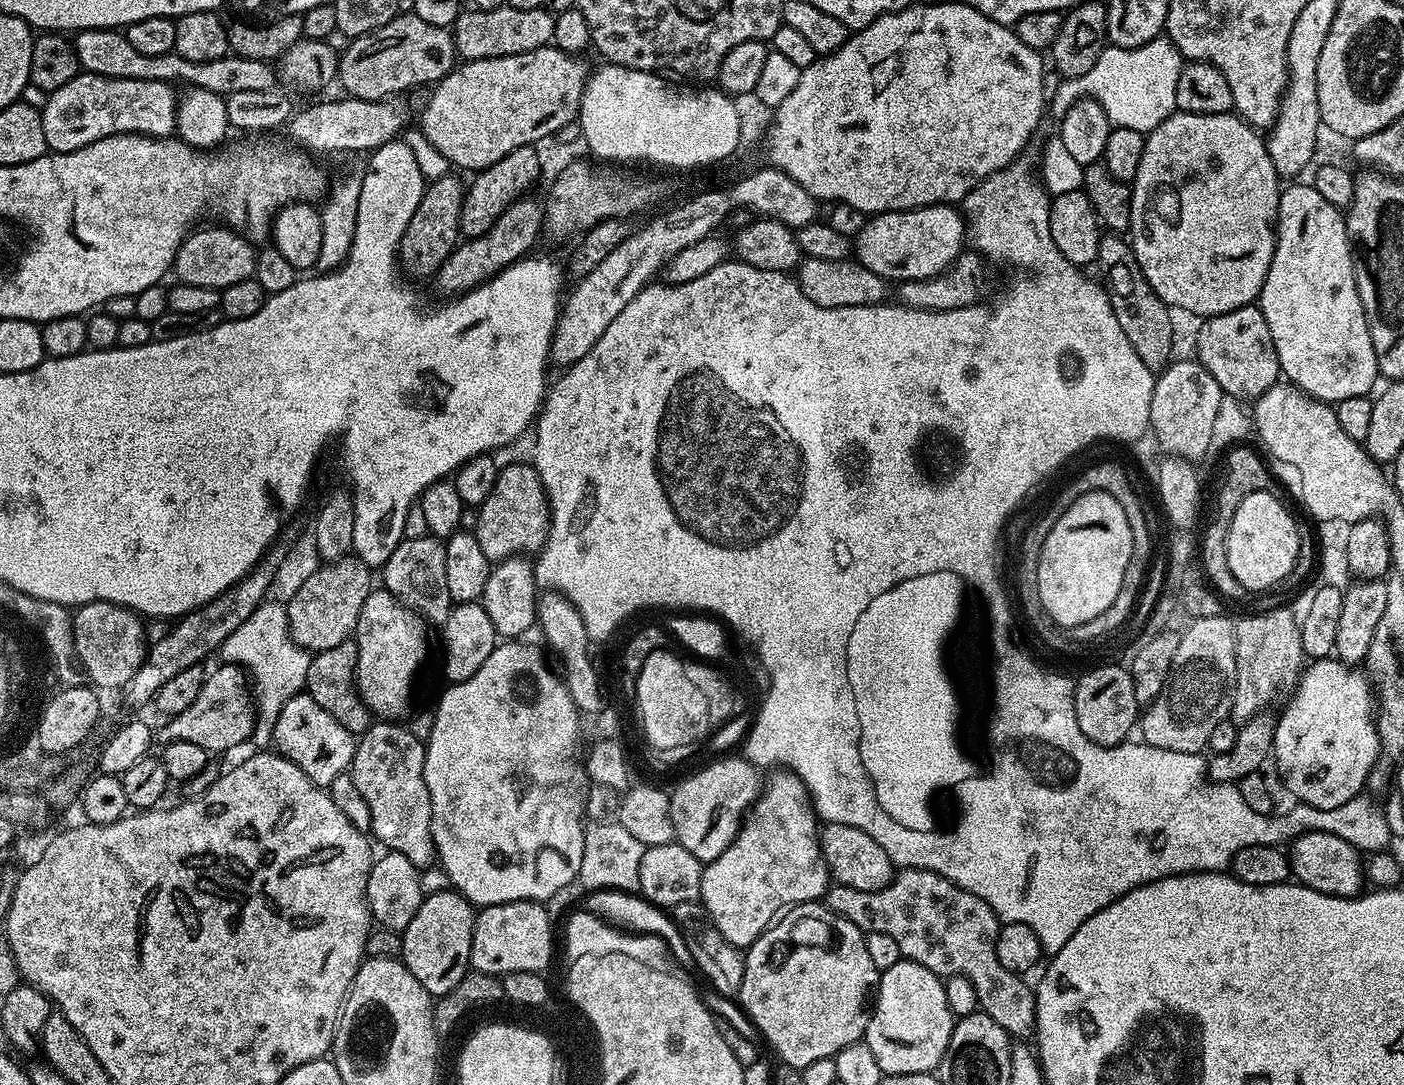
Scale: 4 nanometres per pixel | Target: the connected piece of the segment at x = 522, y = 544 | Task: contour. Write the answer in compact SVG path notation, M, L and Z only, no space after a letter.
M535 463L504 464L494 482L494 490L478 506L474 531L482 554L489 562L508 560L511 556L536 554L548 541L552 525L552 511L548 509L549 496L542 486L542 474Z

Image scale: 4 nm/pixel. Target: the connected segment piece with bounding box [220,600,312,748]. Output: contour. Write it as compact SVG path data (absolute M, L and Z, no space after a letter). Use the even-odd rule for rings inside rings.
M273 600L260 604L223 643L220 656L225 663L238 664L250 675L257 701L252 740L257 747L267 747L273 741L273 728L282 707L307 687L312 657L292 636L287 605Z

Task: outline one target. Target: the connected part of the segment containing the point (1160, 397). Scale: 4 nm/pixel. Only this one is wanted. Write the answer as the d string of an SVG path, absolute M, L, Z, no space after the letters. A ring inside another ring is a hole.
M1197 359L1175 360L1155 377L1156 385L1150 398L1150 429L1165 453L1197 462L1209 455L1210 434L1223 402L1224 391L1214 382L1214 374L1206 370Z

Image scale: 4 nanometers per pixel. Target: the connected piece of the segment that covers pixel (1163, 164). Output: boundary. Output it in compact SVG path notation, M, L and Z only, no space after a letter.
M1177 110L1171 116L1167 116L1154 131L1145 135L1142 162L1138 164L1138 174L1130 182L1130 187L1132 190L1130 243L1146 282L1150 282L1154 294L1158 294L1158 298L1162 298L1164 304L1168 307L1182 306L1191 313L1207 318L1226 314L1230 310L1238 310L1242 306L1253 303L1259 297L1262 286L1266 282L1266 274L1270 270L1270 262L1274 258L1282 178L1276 173L1274 162L1270 162L1265 137L1257 129L1232 112L1194 114Z

